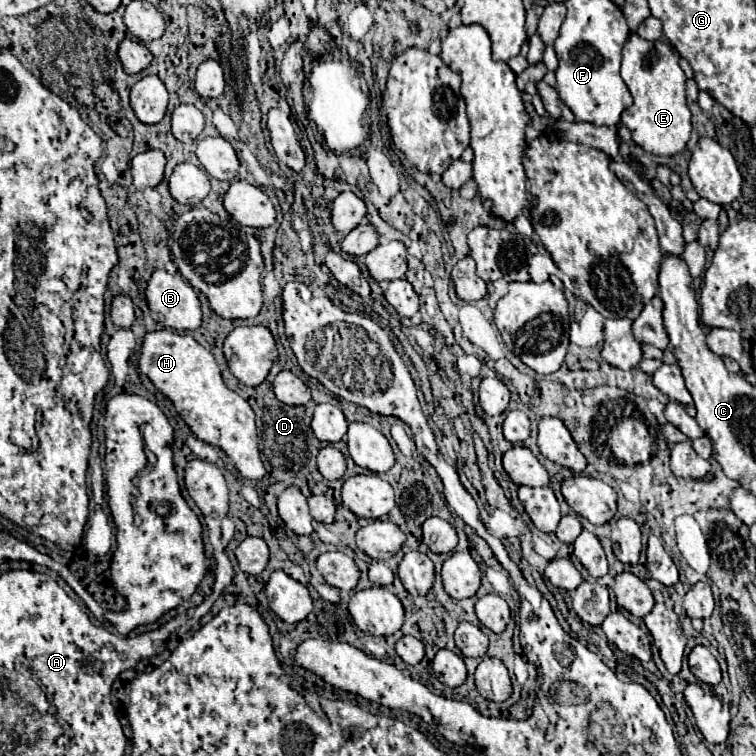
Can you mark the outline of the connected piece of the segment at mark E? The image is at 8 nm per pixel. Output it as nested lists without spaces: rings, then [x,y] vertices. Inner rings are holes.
[[[630,34],[622,50],[622,78],[634,98],[634,104],[622,112],[622,124],[632,132],[632,140],[656,156],[682,152],[690,140],[692,114],[686,104],[686,76],[670,46],[664,40],[648,42]]]

